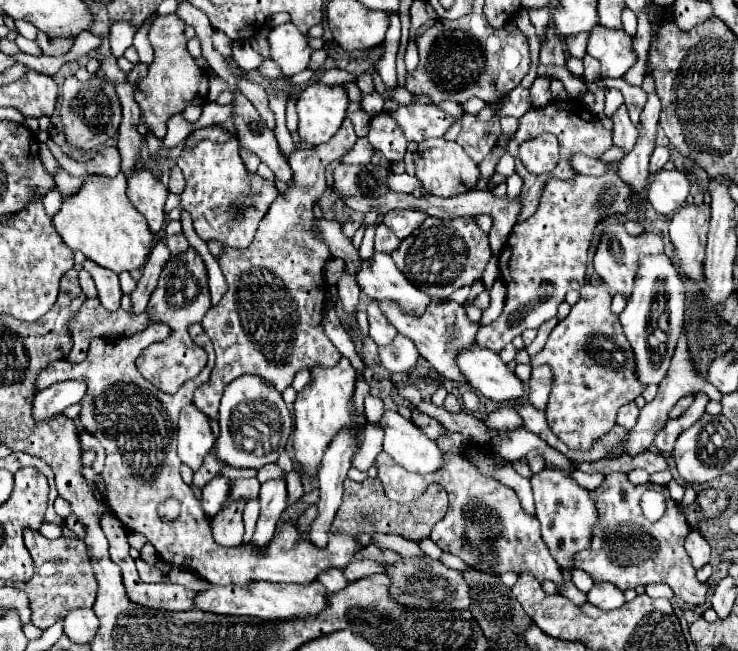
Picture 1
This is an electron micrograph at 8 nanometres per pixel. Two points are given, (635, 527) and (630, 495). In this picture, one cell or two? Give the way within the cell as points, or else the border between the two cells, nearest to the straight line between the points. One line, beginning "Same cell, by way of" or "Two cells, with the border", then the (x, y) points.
Same cell, by way of (634, 516)

